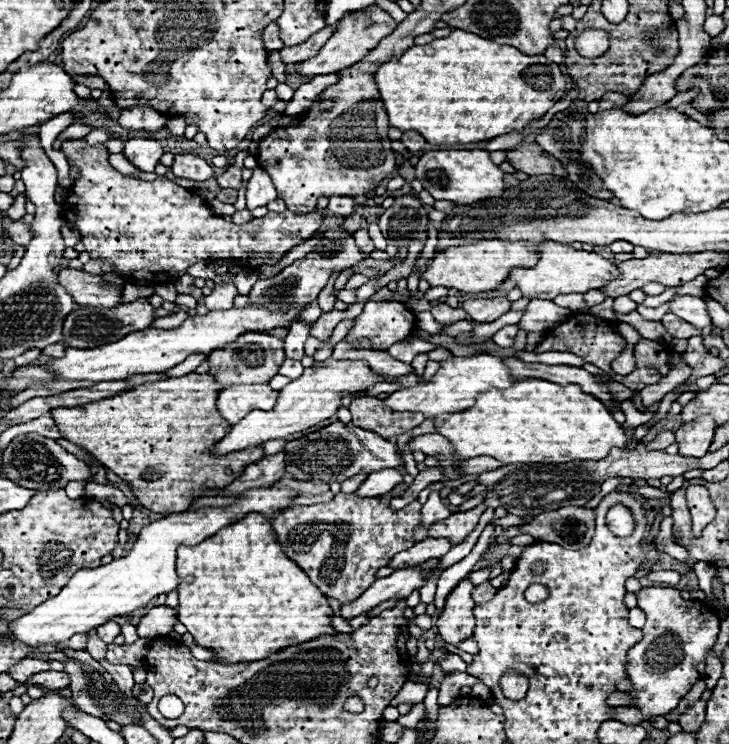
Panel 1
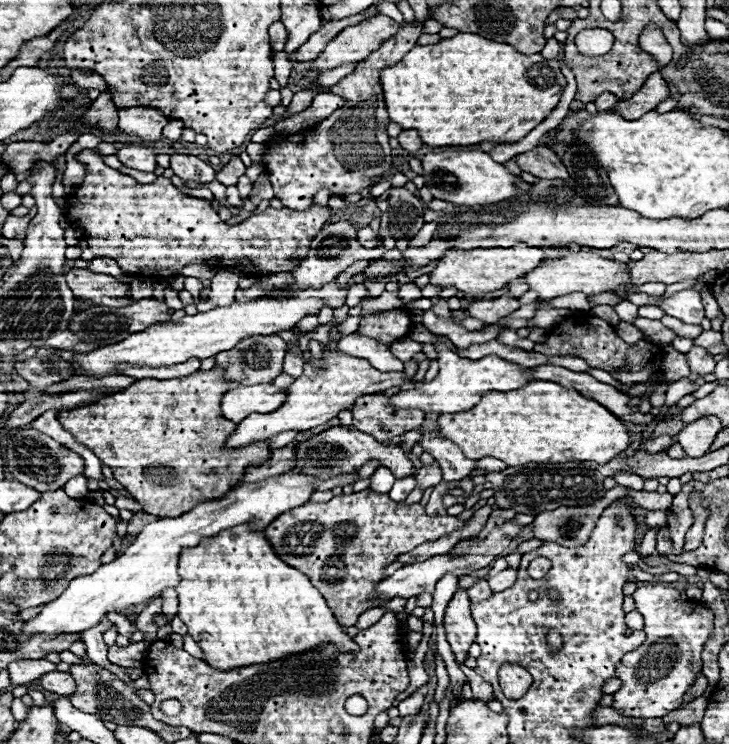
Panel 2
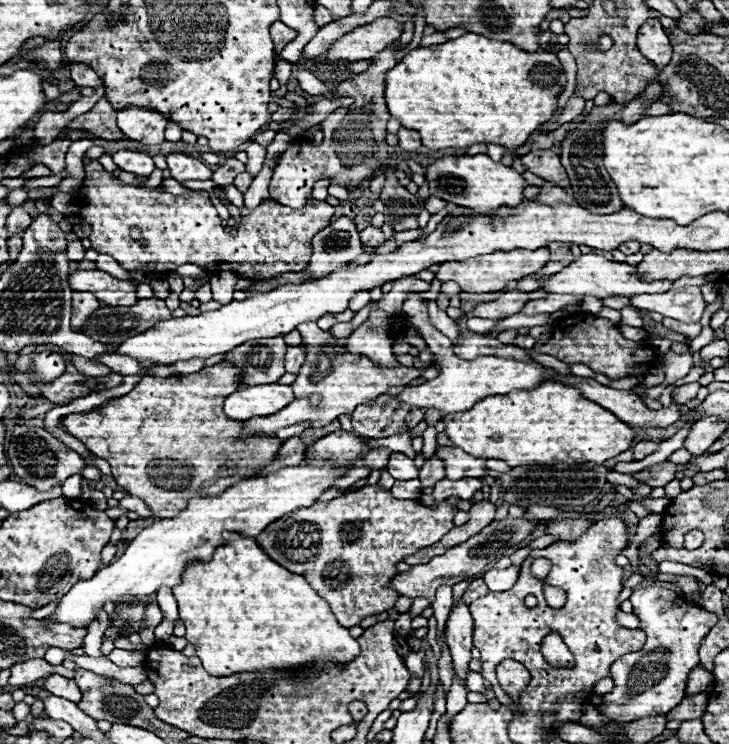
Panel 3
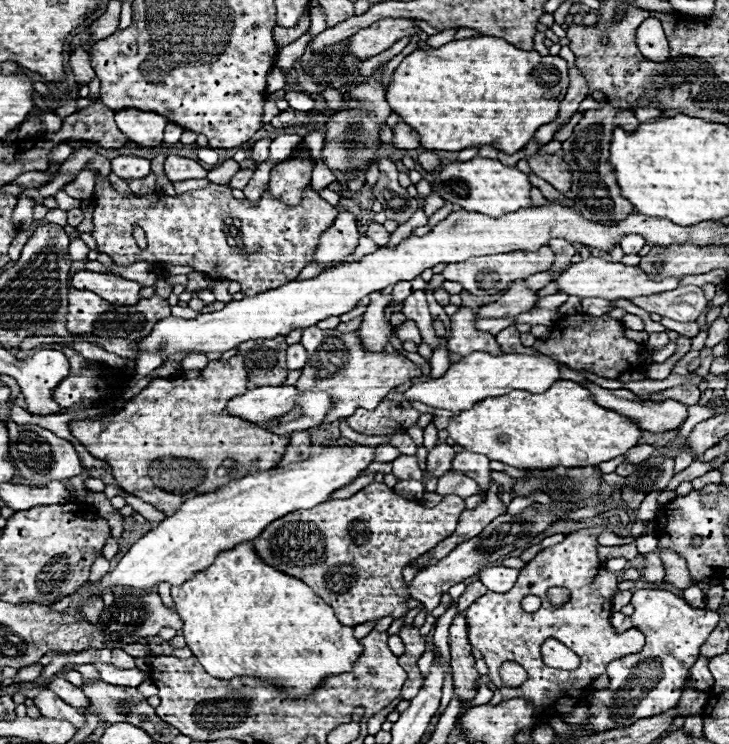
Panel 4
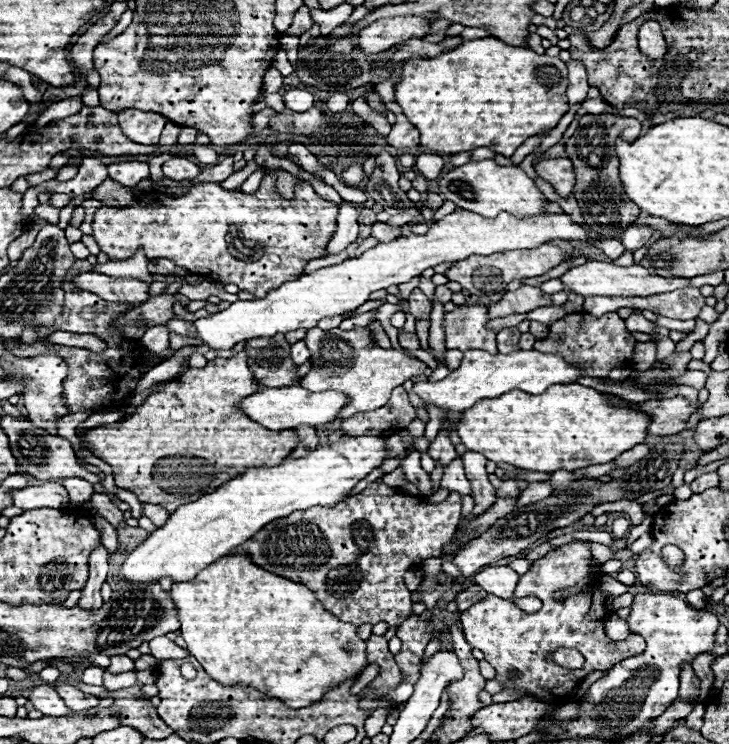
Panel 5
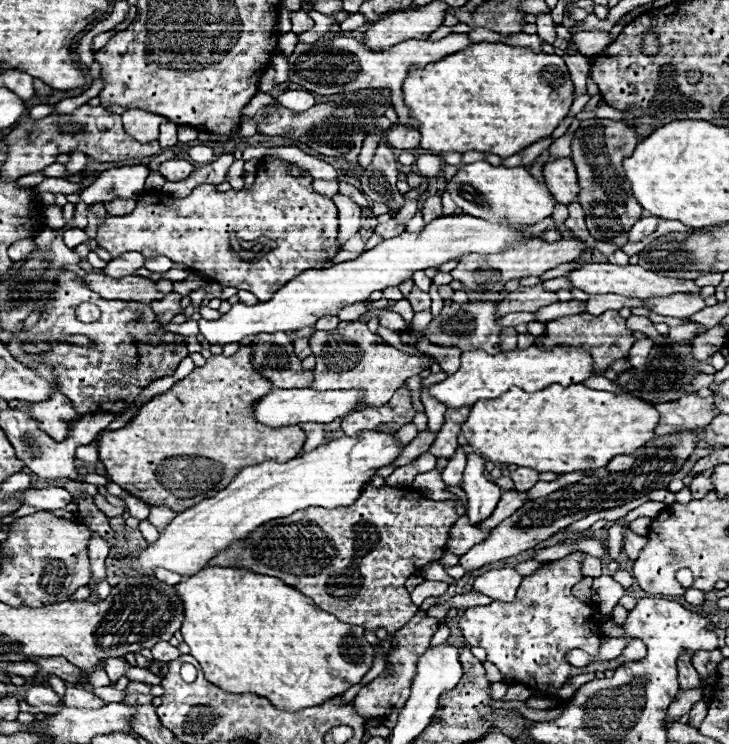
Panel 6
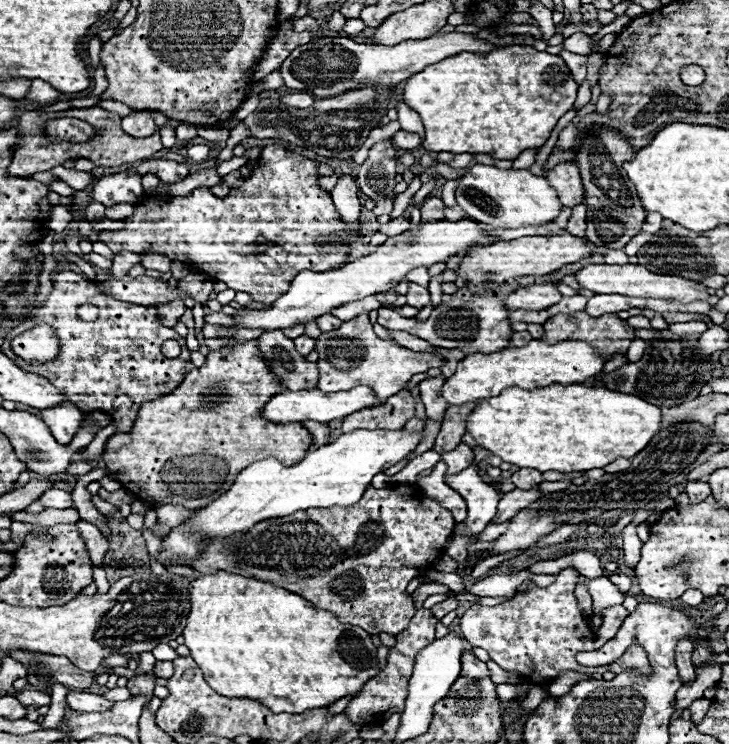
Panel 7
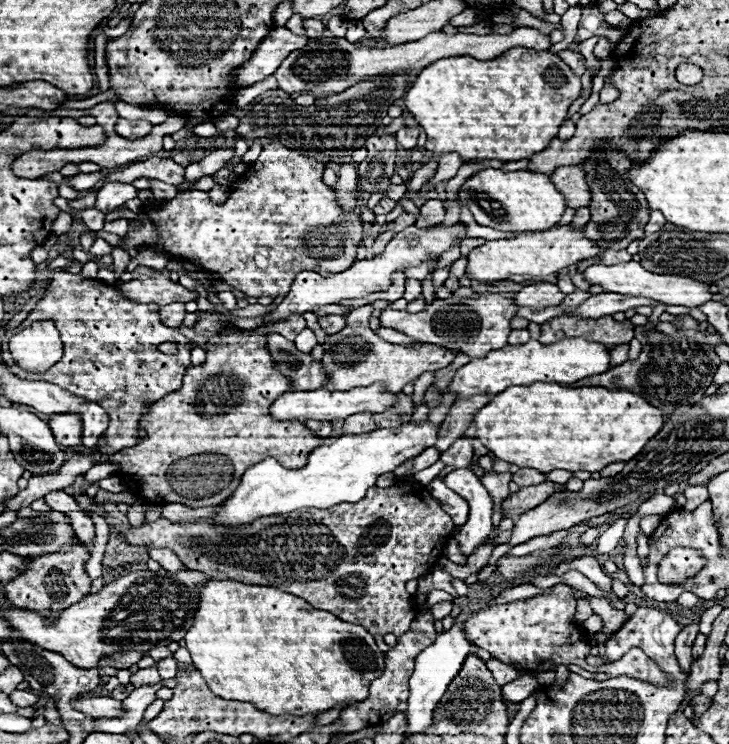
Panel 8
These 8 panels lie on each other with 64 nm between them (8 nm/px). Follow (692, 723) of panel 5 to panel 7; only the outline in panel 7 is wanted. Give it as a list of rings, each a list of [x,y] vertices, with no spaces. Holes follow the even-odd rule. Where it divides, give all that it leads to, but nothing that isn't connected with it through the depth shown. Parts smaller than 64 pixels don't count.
[[[698,698],[696,702],[692,702],[690,712],[692,712],[692,722],[694,722],[694,724],[700,724],[700,722],[702,722],[702,718],[704,718],[704,714],[708,712],[710,704],[712,704],[712,700],[708,700],[708,698]]]

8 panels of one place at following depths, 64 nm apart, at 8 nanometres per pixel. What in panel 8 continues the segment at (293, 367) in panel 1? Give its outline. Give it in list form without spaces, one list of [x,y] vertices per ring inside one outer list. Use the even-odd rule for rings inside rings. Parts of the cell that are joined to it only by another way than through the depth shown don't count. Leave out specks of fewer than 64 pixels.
[[[304,328],[304,330],[302,330],[298,336],[296,336],[294,344],[296,344],[296,348],[298,348],[300,352],[306,352],[306,354],[310,354],[310,352],[312,352],[312,348],[314,348],[318,342],[316,342],[316,336],[314,336],[314,332],[312,332],[310,328]]]

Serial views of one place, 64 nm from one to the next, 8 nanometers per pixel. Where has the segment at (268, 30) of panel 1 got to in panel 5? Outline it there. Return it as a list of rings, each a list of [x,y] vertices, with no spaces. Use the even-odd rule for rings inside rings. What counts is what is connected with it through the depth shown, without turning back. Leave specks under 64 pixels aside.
[[[300,6],[298,8],[298,12],[294,14],[294,20],[292,20],[292,26],[288,28],[288,32],[286,34],[294,34],[294,36],[300,36],[300,34],[304,34],[306,30],[310,30],[312,28],[312,18],[310,18],[310,14],[308,14],[308,6]]]

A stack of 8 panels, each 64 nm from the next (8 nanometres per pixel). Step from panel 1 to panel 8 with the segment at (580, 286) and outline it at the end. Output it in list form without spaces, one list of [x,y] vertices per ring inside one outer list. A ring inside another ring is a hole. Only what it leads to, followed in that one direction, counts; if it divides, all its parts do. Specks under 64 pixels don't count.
[[[620,262],[612,266],[604,264],[594,264],[586,268],[584,278],[590,280],[590,284],[600,284],[604,286],[606,292],[616,292],[616,294],[628,294],[628,296],[644,296],[652,298],[656,302],[662,302],[666,306],[686,306],[686,308],[698,308],[706,302],[712,300],[712,292],[708,290],[706,282],[698,282],[686,276],[674,276],[674,274],[654,274],[648,272],[640,266],[640,262]]]

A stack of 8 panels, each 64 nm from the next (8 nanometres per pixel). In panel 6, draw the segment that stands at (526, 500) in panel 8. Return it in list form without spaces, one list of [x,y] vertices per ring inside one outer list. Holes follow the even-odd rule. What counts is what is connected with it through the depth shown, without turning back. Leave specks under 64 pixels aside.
[[[510,490],[510,492],[504,492],[496,510],[492,512],[490,518],[486,518],[478,528],[480,530],[490,530],[490,528],[496,528],[504,518],[508,518],[508,514],[514,514],[520,506],[524,506],[524,502],[528,500],[526,492],[518,492],[518,490]]]

